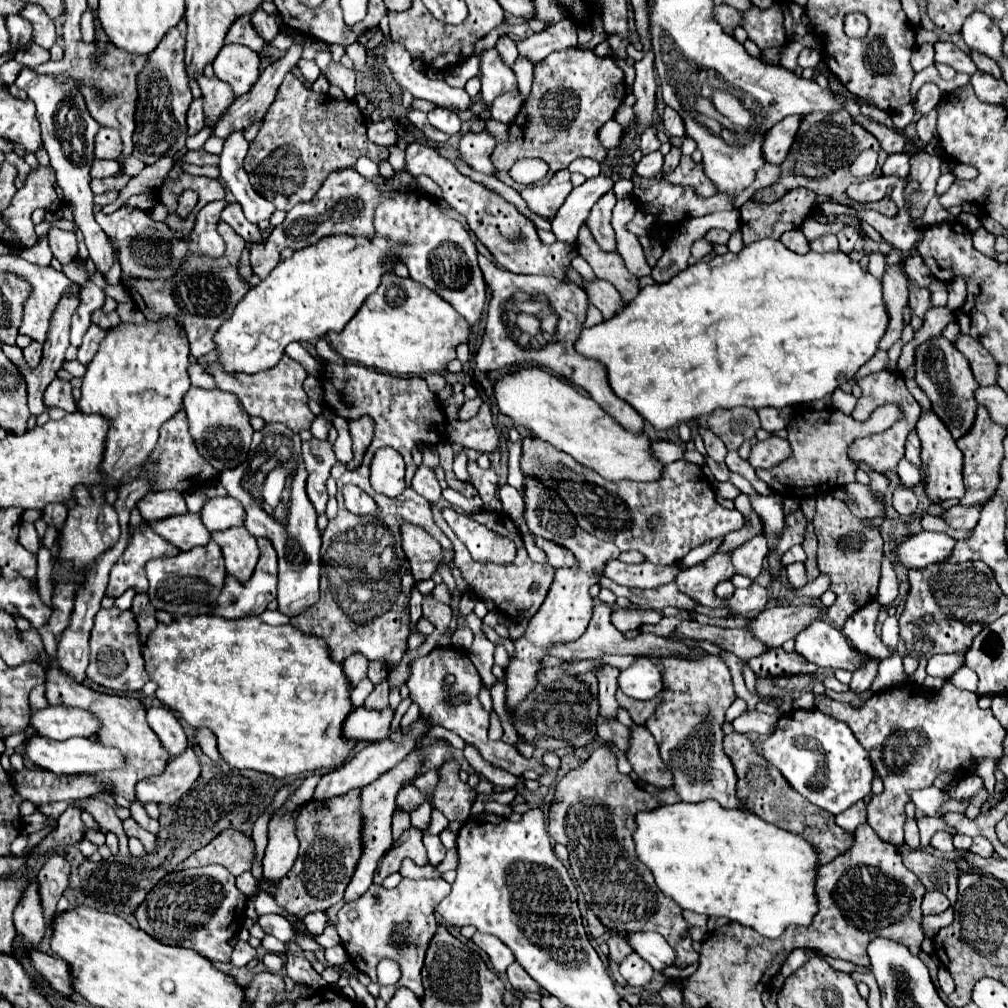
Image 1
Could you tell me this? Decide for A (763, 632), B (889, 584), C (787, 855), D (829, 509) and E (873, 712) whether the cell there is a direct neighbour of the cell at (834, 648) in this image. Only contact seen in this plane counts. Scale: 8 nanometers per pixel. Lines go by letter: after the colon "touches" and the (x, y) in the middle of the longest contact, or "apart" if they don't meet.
A: touches (808, 627)
B: apart
C: apart
D: touches (832, 624)
E: apart

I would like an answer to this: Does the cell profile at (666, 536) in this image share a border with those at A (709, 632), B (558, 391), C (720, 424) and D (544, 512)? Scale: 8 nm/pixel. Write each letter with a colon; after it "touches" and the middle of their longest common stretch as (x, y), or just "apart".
A: apart
B: touches (590, 467)
C: apart
D: touches (573, 512)

